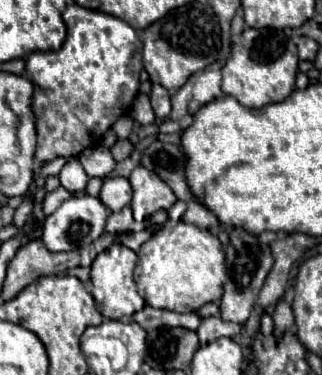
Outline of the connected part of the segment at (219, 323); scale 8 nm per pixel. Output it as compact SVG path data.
M210 316L210 318L202 320L196 334L202 344L208 344L208 342L214 342L216 338L222 338L222 336L236 338L240 334L240 330L242 330L242 326L236 322L226 322L220 316Z

